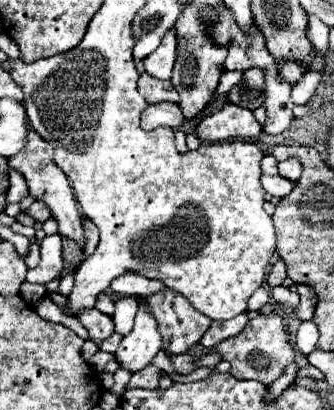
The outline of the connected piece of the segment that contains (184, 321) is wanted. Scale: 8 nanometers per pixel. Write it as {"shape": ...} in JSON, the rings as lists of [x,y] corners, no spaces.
{"shape":[[[163,288],[163,292],[141,300],[147,300],[147,308],[151,308],[151,314],[157,320],[157,328],[163,338],[161,350],[167,354],[179,356],[191,350],[211,326],[211,318],[197,312],[187,298],[179,296],[175,290]]]}

